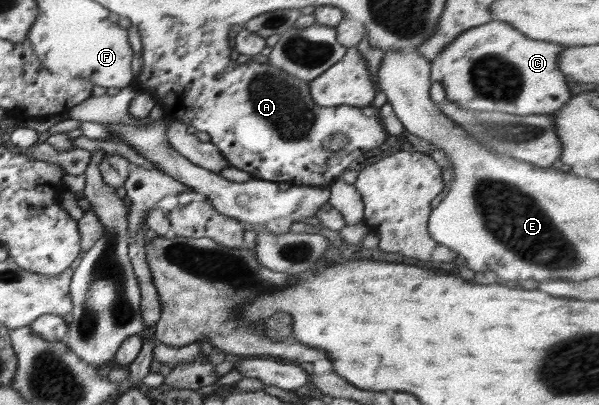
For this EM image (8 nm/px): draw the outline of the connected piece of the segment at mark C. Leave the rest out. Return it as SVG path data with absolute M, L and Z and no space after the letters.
M492 20L462 32L460 36L456 36L456 40L450 42L450 46L442 54L430 60L430 80L442 82L446 98L458 104L458 108L467 111L504 112L507 115L520 116L552 114L572 98L570 86L566 84L566 76L558 69L558 58L564 48L565 45L555 42L531 39L510 23Z

